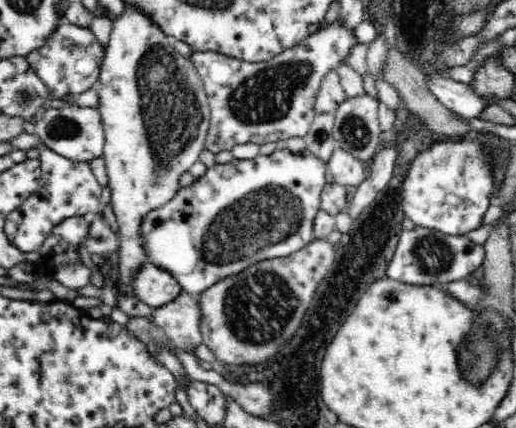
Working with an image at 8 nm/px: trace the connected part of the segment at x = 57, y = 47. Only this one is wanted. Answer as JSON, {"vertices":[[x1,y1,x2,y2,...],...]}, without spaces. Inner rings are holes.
{"vertices":[[61,21,48,40,40,48,29,52,26,58,42,82,46,83,49,97,57,99,66,93,86,92,91,86,97,85,104,55,105,52,91,29]]}

